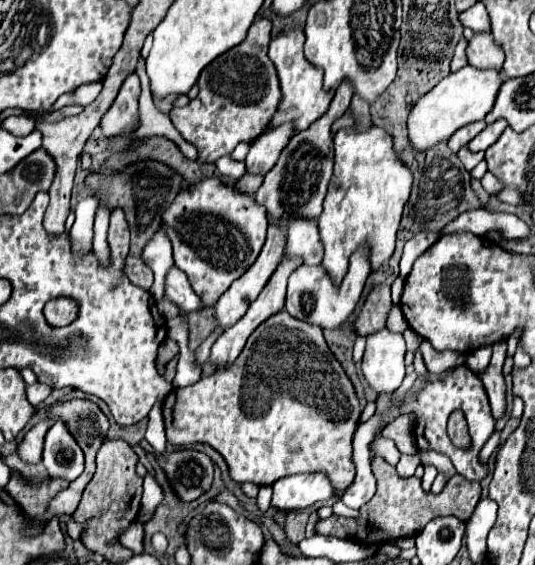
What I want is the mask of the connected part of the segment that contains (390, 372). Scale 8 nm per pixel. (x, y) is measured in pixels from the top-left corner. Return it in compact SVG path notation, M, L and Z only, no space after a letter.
M380 329L366 337L362 373L376 393L392 393L404 379L406 345L400 333Z

